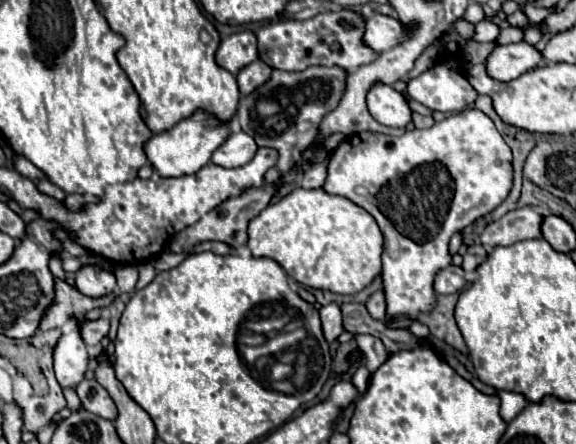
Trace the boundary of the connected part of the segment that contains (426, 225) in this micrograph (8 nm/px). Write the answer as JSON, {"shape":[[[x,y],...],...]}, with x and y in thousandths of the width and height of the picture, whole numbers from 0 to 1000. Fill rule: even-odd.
{"shape":[[[807,245],[773,264],[745,291],[710,291],[696,309],[644,295],[602,309],[575,349],[561,426],[609,448],[651,489],[668,534],[665,651],[672,673],[672,714],[689,714],[752,696],[752,624],[783,592],[783,574],[776,565],[780,538],[873,457],[887,430],[887,408],[887,336],[842,255],[832,245]]]}

